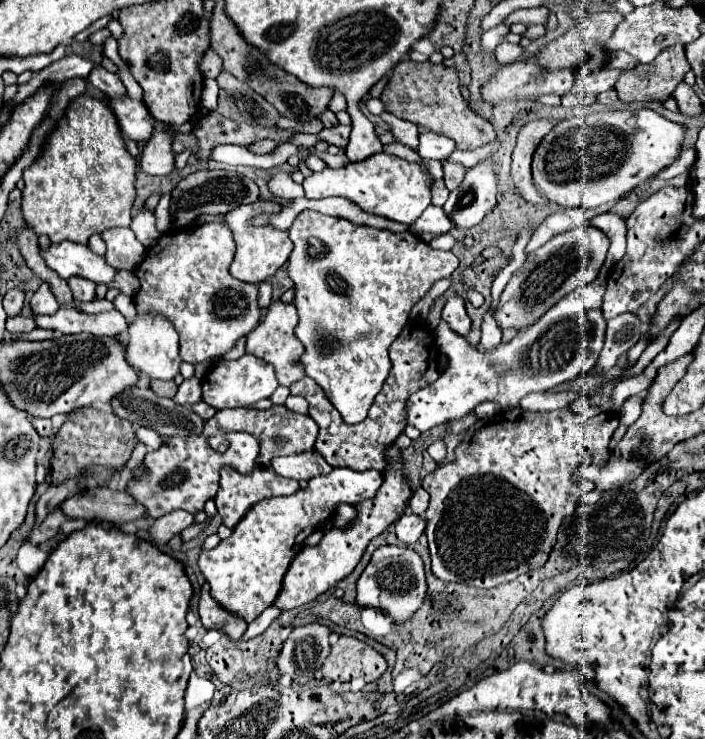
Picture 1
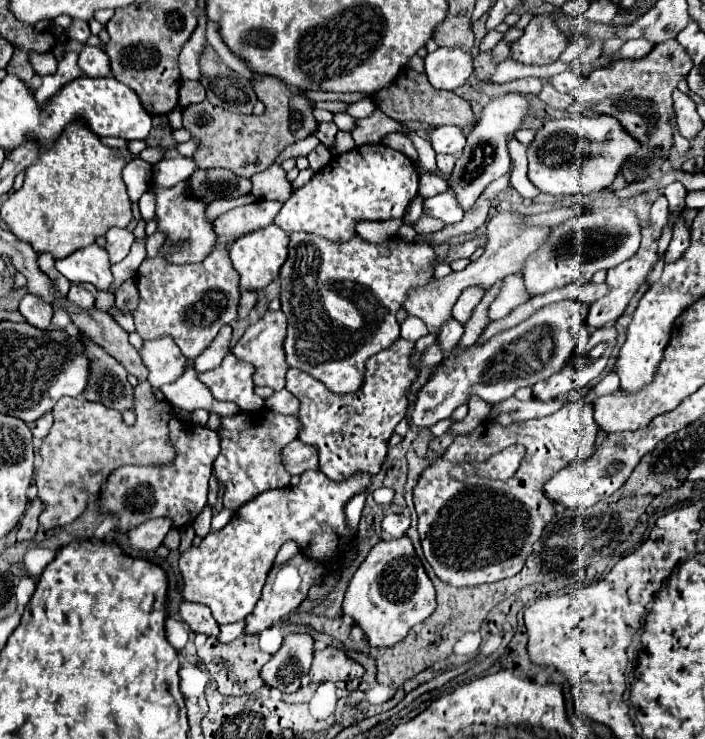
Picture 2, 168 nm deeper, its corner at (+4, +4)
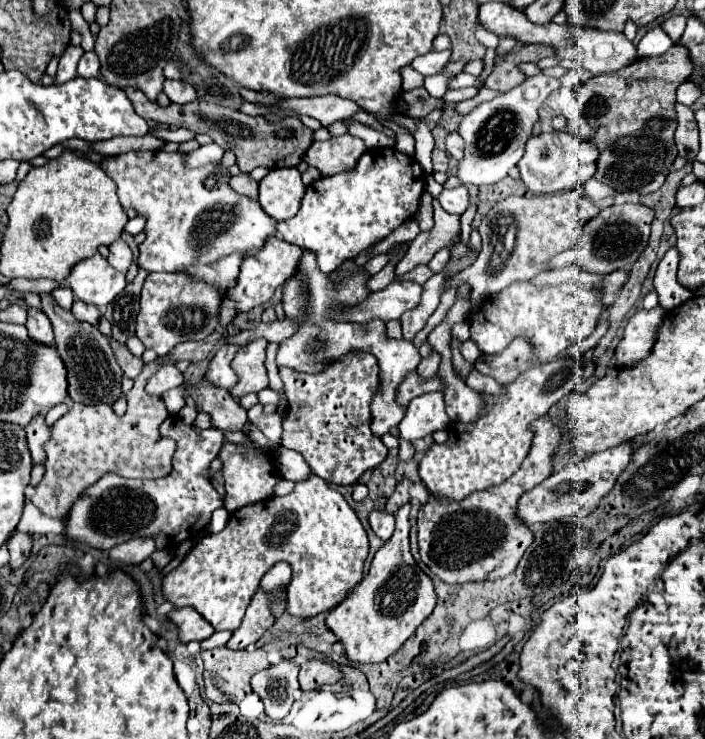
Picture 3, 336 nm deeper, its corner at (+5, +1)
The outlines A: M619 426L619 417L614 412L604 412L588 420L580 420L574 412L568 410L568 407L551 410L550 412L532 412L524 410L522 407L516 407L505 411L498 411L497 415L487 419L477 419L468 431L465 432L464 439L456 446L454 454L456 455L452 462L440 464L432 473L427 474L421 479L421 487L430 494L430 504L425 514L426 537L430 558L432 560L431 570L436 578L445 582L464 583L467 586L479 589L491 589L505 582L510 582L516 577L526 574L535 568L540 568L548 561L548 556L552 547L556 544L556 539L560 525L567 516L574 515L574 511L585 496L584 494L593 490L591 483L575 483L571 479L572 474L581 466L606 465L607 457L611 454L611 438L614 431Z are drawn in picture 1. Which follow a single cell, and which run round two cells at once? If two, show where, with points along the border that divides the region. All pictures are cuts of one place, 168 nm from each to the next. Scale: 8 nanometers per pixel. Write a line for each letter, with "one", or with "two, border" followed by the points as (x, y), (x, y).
A: one

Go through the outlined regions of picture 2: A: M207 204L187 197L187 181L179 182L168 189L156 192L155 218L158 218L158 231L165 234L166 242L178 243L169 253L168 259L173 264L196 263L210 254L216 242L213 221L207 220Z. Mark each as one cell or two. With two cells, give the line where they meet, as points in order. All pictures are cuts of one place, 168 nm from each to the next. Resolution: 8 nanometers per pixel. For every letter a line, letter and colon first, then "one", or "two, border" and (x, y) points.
A: one

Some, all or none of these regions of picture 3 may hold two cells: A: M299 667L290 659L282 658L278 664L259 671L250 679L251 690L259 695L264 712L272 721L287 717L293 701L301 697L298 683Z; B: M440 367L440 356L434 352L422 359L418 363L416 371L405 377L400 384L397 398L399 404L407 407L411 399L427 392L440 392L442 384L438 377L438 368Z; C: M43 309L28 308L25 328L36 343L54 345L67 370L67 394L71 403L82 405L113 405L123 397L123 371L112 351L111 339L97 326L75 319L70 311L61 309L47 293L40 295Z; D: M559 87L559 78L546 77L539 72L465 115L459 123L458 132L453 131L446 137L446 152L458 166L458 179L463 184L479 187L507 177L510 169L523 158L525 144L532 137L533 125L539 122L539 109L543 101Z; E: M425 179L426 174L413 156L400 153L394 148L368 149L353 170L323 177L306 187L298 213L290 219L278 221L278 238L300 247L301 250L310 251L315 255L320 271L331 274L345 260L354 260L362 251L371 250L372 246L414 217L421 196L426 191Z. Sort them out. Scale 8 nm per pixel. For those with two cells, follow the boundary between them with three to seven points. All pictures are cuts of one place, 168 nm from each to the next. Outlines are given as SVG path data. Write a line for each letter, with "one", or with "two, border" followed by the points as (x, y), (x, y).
A: one
B: two, border (416, 371), (424, 380), (437, 375)
C: two, border (42, 309), (51, 324), (54, 344)
D: two, border (458, 132), (463, 140), (463, 154), (456, 163)
E: one

